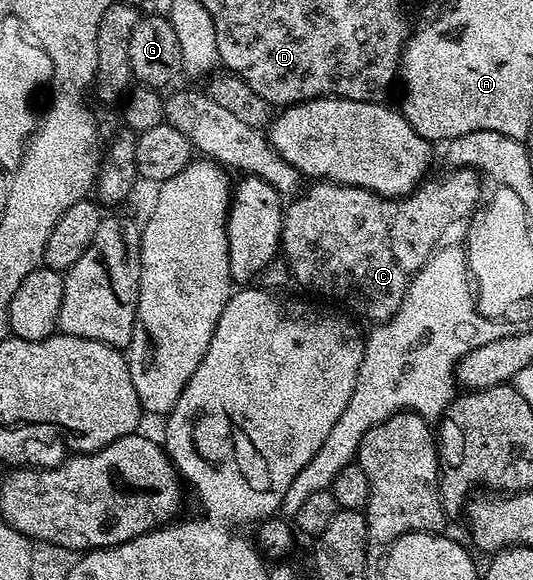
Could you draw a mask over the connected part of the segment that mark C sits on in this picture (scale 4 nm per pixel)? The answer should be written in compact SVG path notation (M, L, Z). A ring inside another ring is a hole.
M456 167L448 172L452 173L425 180L405 197L379 197L369 189L359 189L353 185L309 184L312 186L293 196L284 210L280 243L282 257L288 262L294 281L332 301L341 301L346 308L353 309L358 316L365 317L371 323L388 321L398 311L416 272L441 244L440 236L455 221L462 220L464 216L467 218L481 204L482 177L477 170Z

